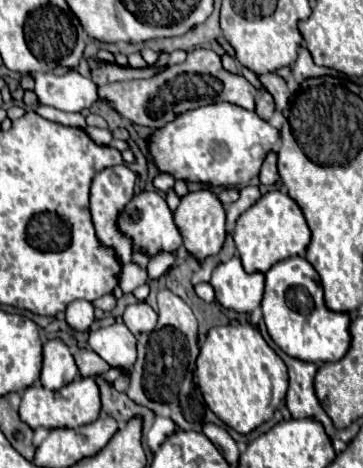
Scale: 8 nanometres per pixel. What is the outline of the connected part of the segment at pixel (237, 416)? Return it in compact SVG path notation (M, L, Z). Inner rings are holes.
M226 325L208 331L196 359L196 379L206 405L216 417L238 433L250 433L272 419L288 389L284 361L268 347L260 331L246 325Z

